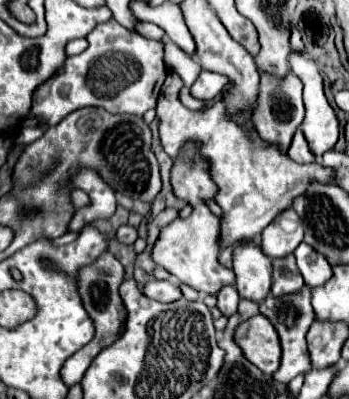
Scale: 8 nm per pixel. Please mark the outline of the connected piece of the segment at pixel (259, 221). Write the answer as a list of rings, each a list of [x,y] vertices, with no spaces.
[[[171,71],[165,79],[157,103],[157,117],[161,119],[159,135],[163,149],[171,159],[175,159],[191,141],[197,143],[197,153],[211,163],[209,173],[217,185],[215,201],[223,211],[219,235],[221,247],[231,247],[237,241],[259,235],[265,225],[269,225],[269,221],[273,221],[273,217],[281,213],[281,209],[291,207],[293,197],[301,195],[313,177],[319,181],[331,181],[331,169],[325,169],[319,163],[299,165],[291,161],[287,155],[281,155],[275,145],[263,143],[251,123],[245,129],[233,125],[233,121],[229,121],[225,115],[225,105],[221,99],[217,99],[215,105],[207,111],[191,111],[183,107],[183,103],[179,101],[181,87],[181,77]]]

